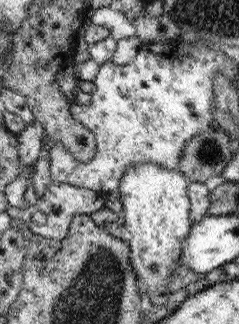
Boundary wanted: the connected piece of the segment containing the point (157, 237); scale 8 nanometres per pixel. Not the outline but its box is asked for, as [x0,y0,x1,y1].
[119,162,193,304]

